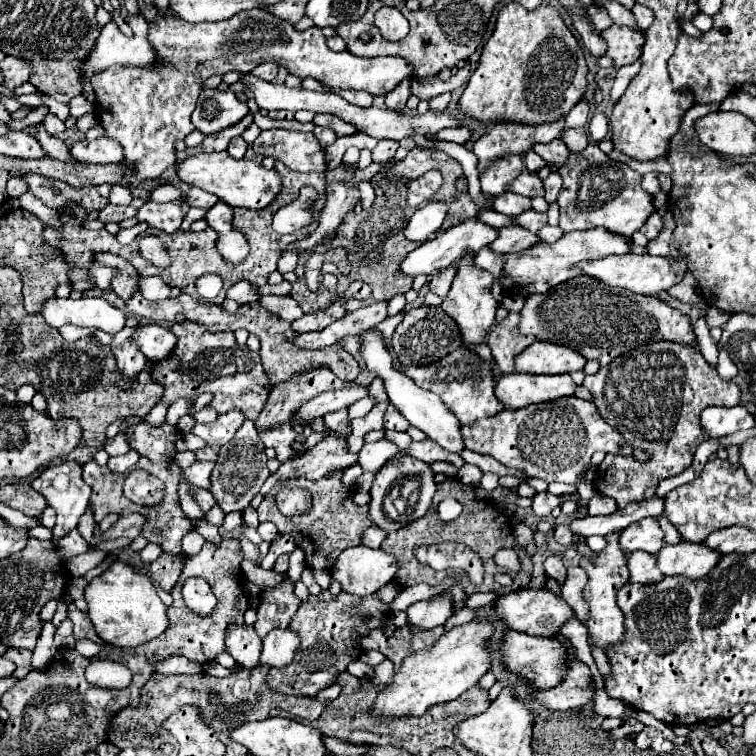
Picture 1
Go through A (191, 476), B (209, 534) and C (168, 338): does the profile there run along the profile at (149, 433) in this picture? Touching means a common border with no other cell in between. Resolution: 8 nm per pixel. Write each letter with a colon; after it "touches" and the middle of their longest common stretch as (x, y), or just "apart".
A: apart
B: apart
C: apart

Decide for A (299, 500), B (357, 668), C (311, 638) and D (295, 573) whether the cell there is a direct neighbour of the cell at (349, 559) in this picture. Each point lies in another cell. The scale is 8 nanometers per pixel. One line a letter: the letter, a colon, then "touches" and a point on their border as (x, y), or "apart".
A: apart
B: apart
C: touches (356, 595)
D: apart

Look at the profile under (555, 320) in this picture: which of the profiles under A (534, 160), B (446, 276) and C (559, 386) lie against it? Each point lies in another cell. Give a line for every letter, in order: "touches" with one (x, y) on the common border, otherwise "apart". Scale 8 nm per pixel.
A: apart
B: apart
C: apart

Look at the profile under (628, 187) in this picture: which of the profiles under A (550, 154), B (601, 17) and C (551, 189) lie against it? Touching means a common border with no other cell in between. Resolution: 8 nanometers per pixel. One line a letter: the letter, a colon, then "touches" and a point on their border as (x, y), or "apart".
A: touches (566, 160)
B: apart
C: touches (561, 185)

